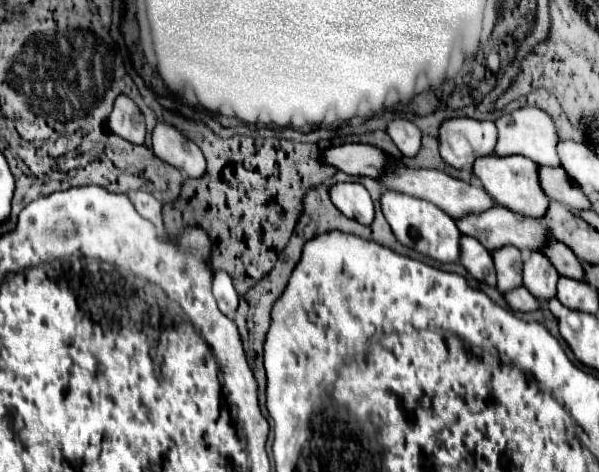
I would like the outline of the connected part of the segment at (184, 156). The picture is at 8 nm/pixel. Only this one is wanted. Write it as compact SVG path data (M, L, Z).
M159 122L151 136L153 136L151 150L157 158L169 162L173 168L185 170L189 178L201 178L201 174L205 174L205 156L179 130L175 130L165 122Z

